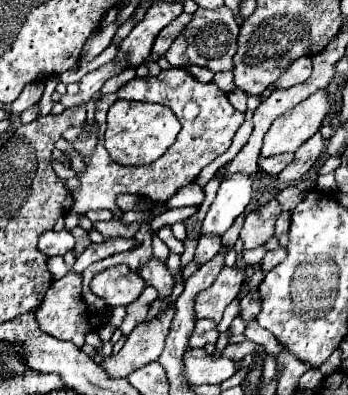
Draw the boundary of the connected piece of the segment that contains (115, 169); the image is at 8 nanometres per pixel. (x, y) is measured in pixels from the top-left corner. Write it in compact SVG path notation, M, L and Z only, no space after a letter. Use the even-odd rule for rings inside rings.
M167 69L161 71L157 77L145 77L145 79L133 79L125 87L121 87L117 93L103 95L95 103L97 107L97 123L99 123L99 141L93 149L93 155L83 159L85 171L77 173L79 179L79 191L73 193L73 207L77 215L87 213L91 209L109 209L115 219L121 219L123 211L115 203L117 195L131 193L149 197L155 203L167 203L181 187L187 187L195 183L197 175L203 167L207 167L215 157L225 153L231 145L231 139L235 131L243 125L245 115L239 113L227 99L225 93L215 83L199 83L195 81L185 69ZM117 97L125 97L131 101L143 101L143 103L161 103L167 105L175 117L181 123L181 131L175 139L175 143L151 165L143 167L125 167L115 161L107 161L107 150L103 147L103 133L106 131L106 117L111 105Z

